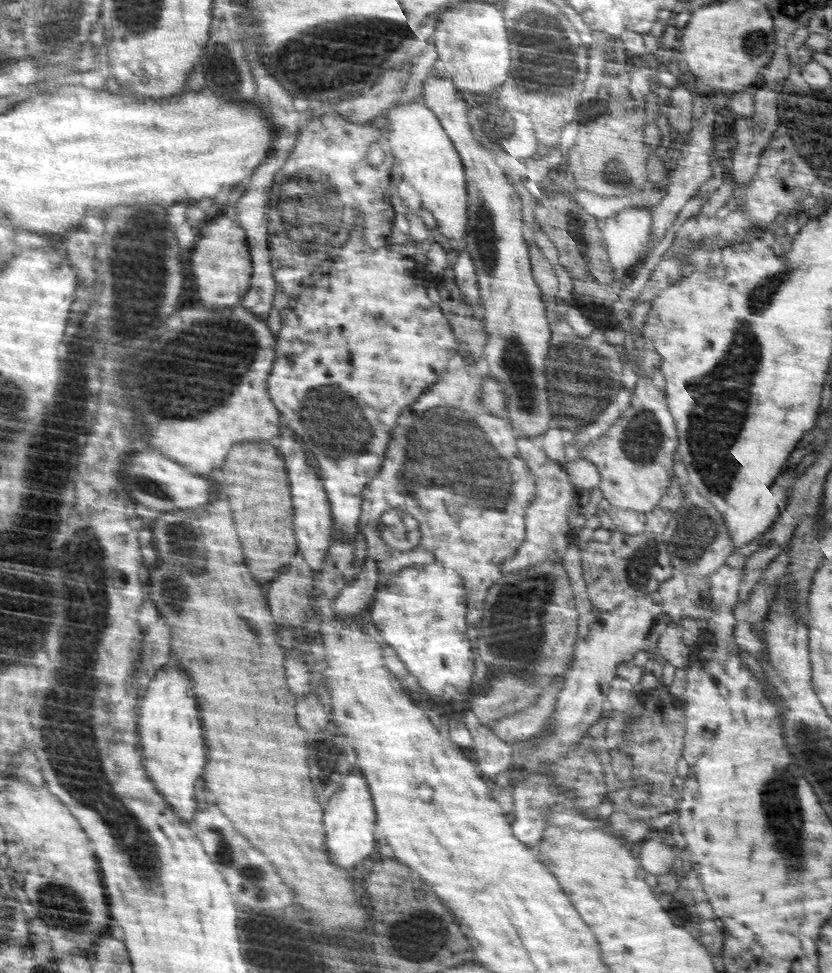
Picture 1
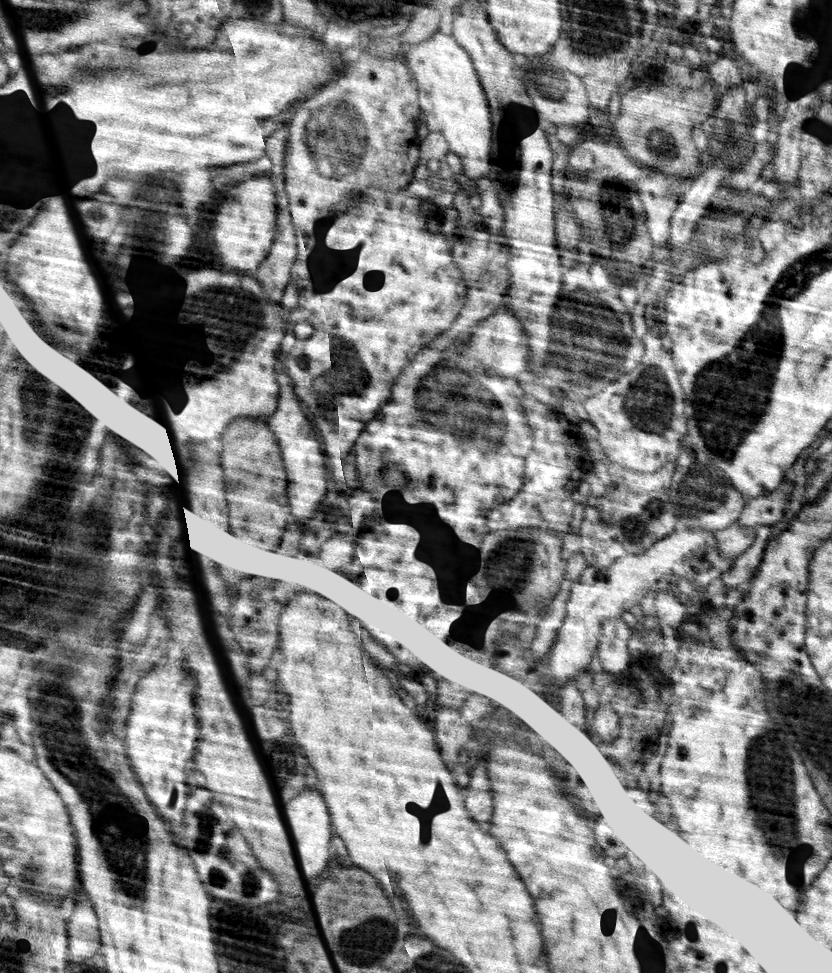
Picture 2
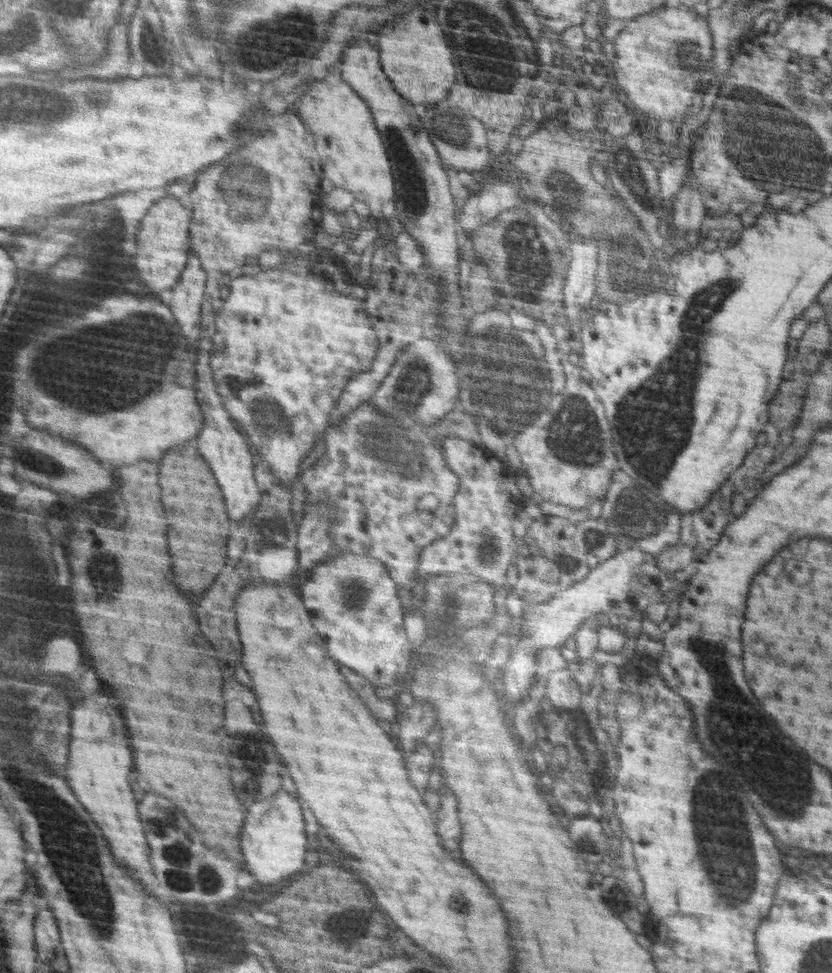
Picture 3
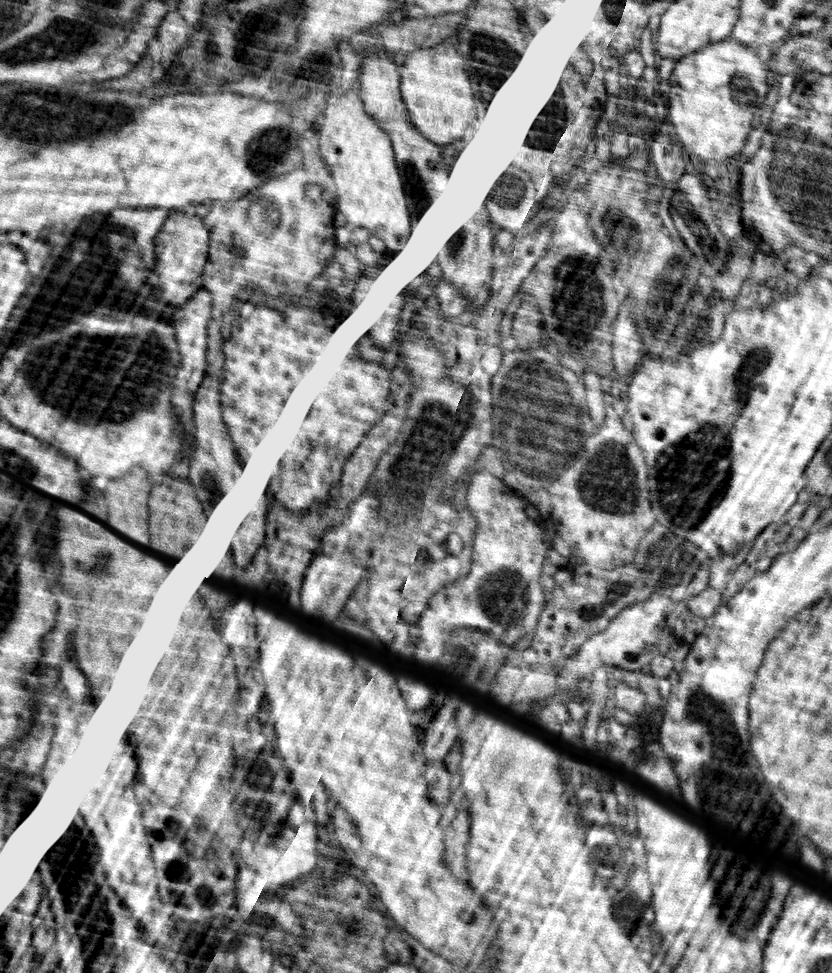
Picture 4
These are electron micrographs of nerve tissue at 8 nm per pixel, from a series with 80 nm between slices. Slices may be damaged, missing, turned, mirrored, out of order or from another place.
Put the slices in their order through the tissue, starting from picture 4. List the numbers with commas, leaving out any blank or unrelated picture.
4, 3, 2, 1

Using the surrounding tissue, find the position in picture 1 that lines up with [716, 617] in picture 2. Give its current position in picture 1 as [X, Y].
[722, 657]

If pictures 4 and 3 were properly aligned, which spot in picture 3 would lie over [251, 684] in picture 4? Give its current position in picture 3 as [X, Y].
[232, 675]

